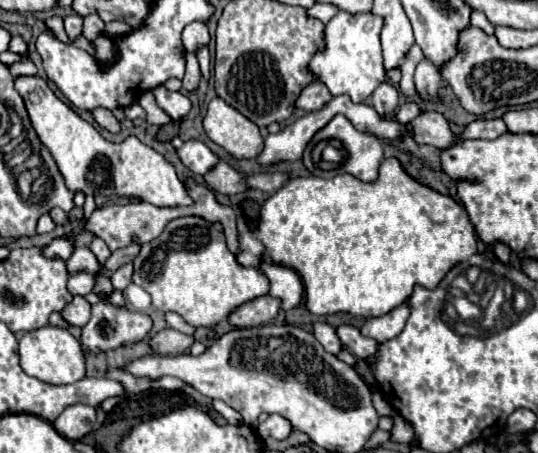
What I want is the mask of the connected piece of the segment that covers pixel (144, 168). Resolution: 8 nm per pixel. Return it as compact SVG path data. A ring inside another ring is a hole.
M18 77L16 91L22 95L30 121L40 141L52 153L70 191L80 191L94 197L136 197L158 207L178 207L192 203L184 183L176 177L174 167L138 137L126 137L126 143L106 141L90 123L62 103L40 77Z

